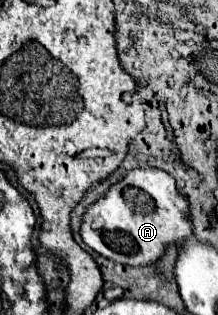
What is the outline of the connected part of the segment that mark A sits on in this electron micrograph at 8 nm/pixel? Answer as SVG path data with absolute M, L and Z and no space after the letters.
M134 169L120 183L112 185L106 197L98 199L92 207L88 207L88 211L84 213L80 235L84 243L90 249L94 249L98 255L120 265L144 267L144 265L154 265L156 261L160 261L160 257L170 245L182 245L192 235L192 225L188 215L190 215L190 203L178 191L176 179L170 173L160 169Z

